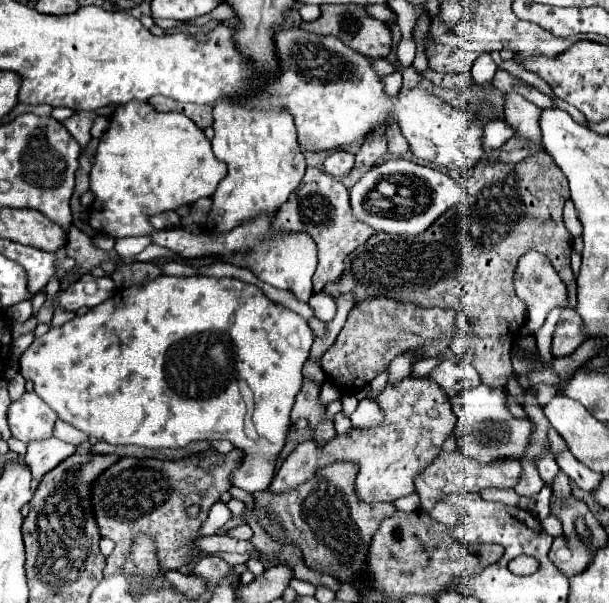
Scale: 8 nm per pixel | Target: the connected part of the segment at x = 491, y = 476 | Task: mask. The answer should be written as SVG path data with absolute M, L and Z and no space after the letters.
M453 448L443 450L439 454L439 458L431 466L427 466L427 470L423 470L423 474L419 474L419 480L415 480L415 488L417 488L417 494L421 498L421 510L425 512L425 508L433 508L437 504L437 500L441 496L447 496L447 494L481 492L483 488L515 488L515 484L521 478L521 470L523 468L521 468L521 464L517 460L491 462L491 464L483 466L483 464L479 464L475 460L463 458Z

